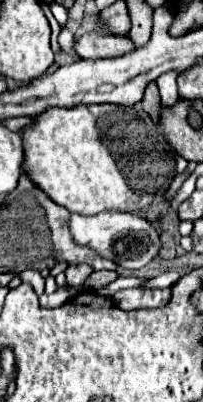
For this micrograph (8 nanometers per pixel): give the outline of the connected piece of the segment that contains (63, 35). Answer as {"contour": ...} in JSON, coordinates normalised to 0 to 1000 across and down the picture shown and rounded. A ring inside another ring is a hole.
{"contour":[[[310,70],[286,90],[286,107],[320,134],[379,139],[360,122],[365,87],[325,70]]]}

